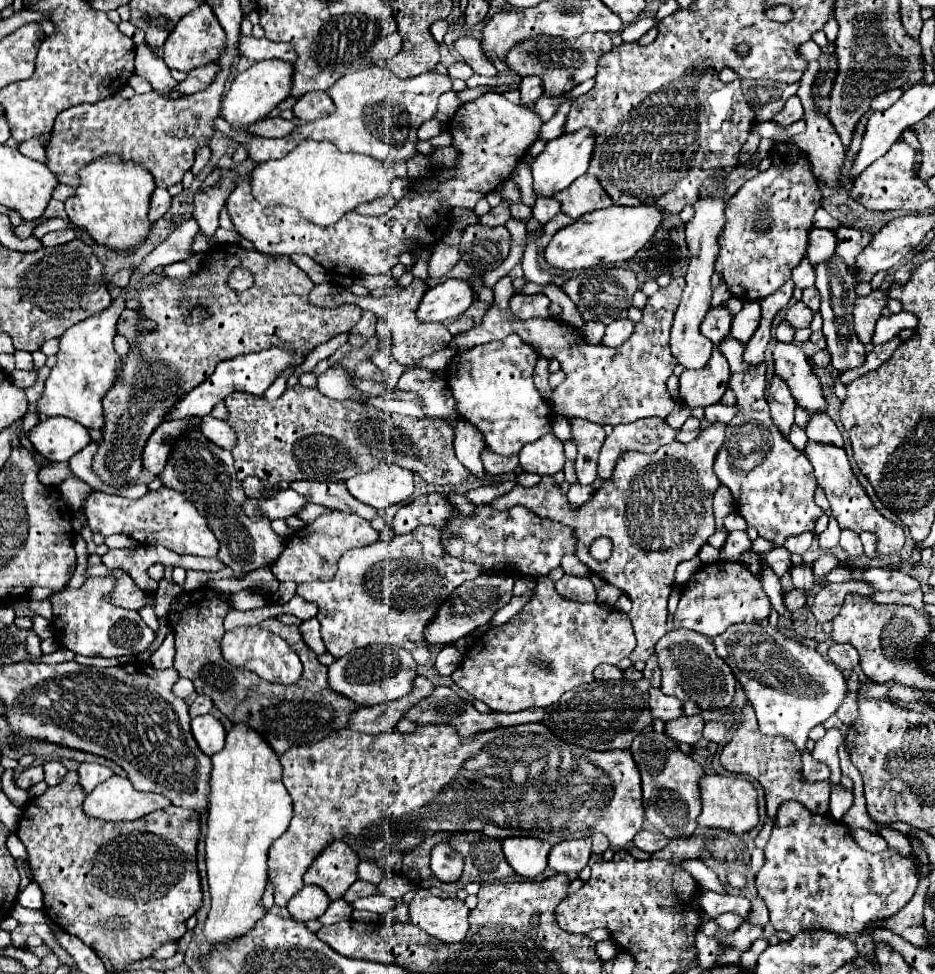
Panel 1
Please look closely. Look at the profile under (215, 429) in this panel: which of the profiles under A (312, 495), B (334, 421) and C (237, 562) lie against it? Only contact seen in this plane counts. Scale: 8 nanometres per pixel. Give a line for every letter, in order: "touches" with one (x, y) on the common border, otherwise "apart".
A: apart
B: touches (235, 432)
C: touches (212, 441)

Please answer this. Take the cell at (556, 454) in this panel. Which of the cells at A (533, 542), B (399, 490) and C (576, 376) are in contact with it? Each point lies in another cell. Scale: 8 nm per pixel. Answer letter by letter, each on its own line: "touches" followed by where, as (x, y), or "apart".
A: apart
B: apart
C: apart

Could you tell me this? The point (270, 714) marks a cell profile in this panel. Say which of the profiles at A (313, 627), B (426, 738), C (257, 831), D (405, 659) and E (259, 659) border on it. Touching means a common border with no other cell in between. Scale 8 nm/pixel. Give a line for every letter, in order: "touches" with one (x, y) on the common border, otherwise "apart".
A: touches (306, 642)
B: touches (313, 741)
C: touches (259, 734)
D: touches (337, 691)
E: touches (253, 671)

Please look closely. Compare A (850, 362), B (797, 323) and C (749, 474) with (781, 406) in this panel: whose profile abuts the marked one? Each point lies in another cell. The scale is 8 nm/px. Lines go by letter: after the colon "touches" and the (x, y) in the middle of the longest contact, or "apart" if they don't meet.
A: apart
B: apart
C: touches (773, 421)

